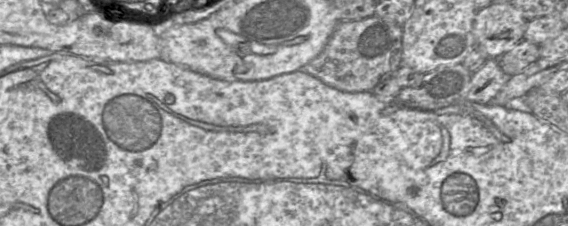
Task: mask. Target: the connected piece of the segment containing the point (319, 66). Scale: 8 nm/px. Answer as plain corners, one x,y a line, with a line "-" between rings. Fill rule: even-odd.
371,16
362,20
356,20
356,21
340,21
338,25
336,26
335,30
333,31
331,37
329,38
327,44
325,45
324,49
321,51
321,53
308,62
305,66
302,67
302,69
298,71
304,71
305,73
314,76
315,78
322,81
324,84
333,87
335,89
338,89
340,91
344,92
371,92
373,88
383,79
386,77
392,75
398,68
402,66
402,27
387,21
383,20
376,16

